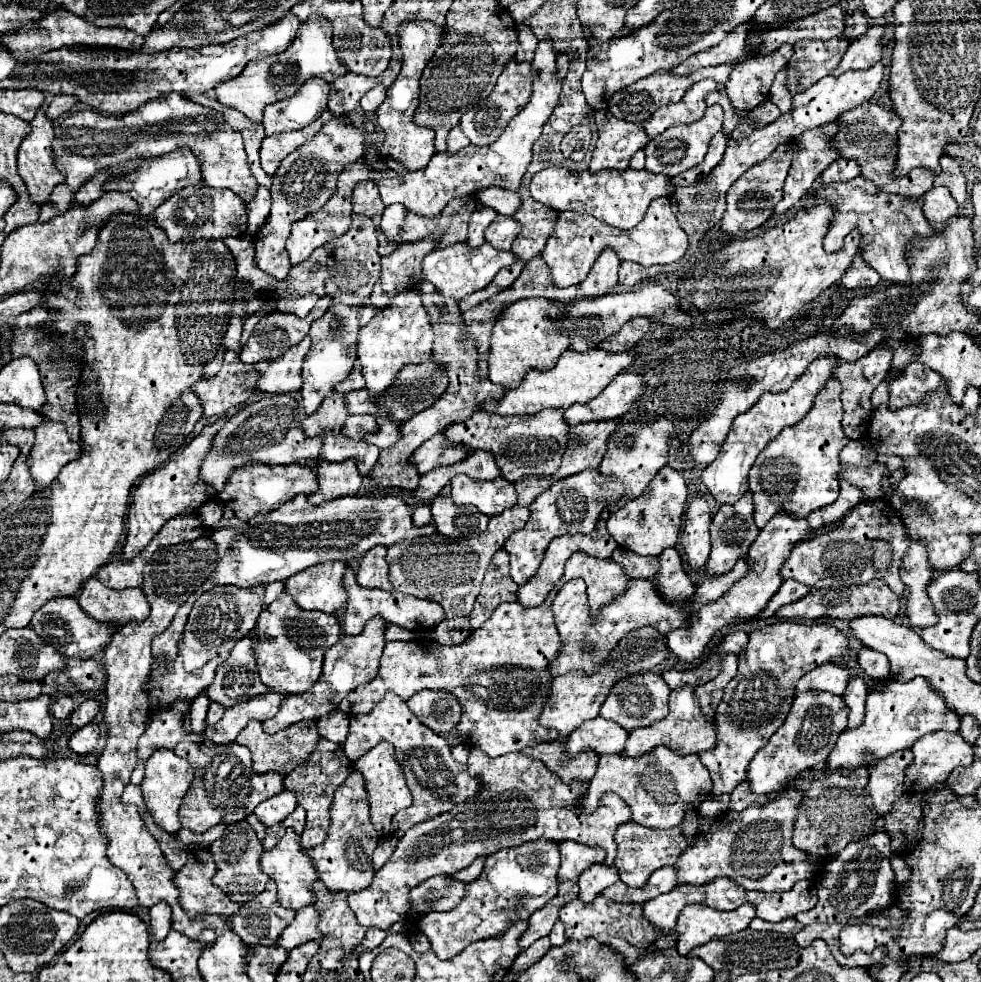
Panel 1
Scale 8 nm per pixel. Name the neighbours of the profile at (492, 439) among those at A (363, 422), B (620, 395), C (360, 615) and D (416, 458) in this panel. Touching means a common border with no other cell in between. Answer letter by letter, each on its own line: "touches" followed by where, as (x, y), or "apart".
A: apart
B: touches (565, 420)
C: apart
D: touches (454, 447)

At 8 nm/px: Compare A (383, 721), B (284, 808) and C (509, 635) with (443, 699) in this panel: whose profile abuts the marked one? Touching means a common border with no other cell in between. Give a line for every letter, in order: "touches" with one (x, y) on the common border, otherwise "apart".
A: touches (422, 721)
B: apart
C: touches (442, 691)

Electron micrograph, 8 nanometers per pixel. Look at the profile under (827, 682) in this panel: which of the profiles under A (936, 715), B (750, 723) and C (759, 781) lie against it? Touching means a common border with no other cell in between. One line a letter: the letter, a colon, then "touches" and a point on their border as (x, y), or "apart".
A: apart
B: touches (812, 669)
C: touches (820, 690)

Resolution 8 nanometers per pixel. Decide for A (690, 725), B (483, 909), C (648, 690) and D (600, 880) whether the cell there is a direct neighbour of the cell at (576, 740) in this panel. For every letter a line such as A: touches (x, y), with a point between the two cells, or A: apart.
A: touches (626, 742)
B: apart
C: touches (615, 722)
D: apart

